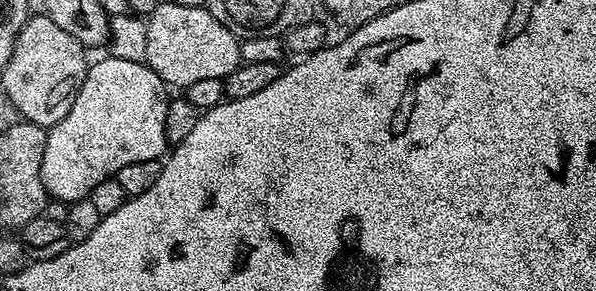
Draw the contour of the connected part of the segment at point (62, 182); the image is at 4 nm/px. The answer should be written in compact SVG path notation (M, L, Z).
M106 57L98 63L90 62L85 72L85 80L71 105L67 117L63 117L54 127L48 128L45 148L41 158L41 183L46 196L73 203L76 199L87 199L91 189L99 181L112 179L131 161L151 161L161 159L167 151L165 137L165 108L167 95L164 95L161 78L150 69L146 62L123 61Z

